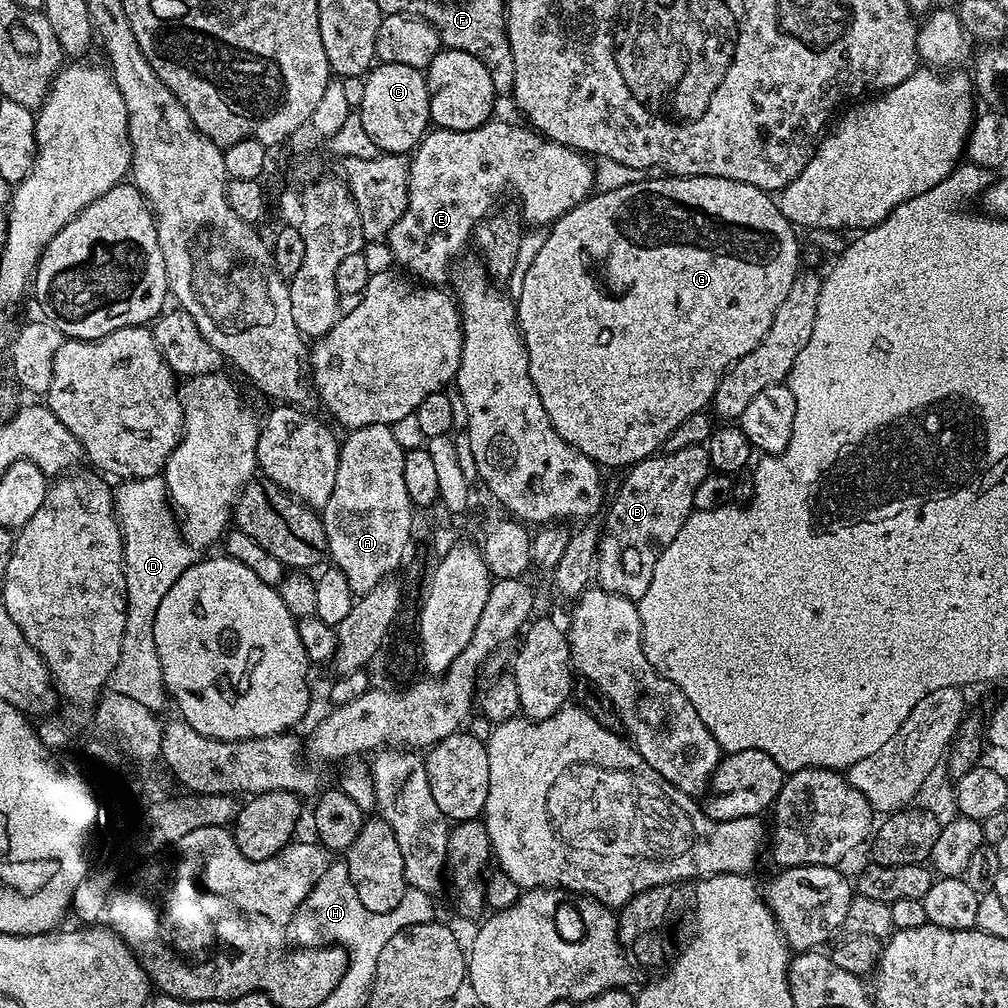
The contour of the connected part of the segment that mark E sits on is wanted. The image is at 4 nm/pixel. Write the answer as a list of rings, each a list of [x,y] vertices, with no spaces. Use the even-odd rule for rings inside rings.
[[[493,118],[481,128],[469,132],[436,128],[416,145],[408,165],[408,209],[398,222],[394,222],[386,237],[393,261],[401,264],[399,267],[405,273],[425,285],[444,286],[448,280],[448,259],[458,255],[467,240],[469,243],[476,221],[485,219],[493,211],[492,203],[507,188],[516,192],[520,208],[524,211],[523,219],[528,219],[532,226],[549,225],[568,213],[574,205],[588,199],[594,188],[593,161],[585,153],[549,140],[531,127],[523,127]]]

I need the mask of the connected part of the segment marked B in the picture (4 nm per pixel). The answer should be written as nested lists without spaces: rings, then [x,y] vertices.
[[[704,444],[686,446],[686,450],[661,451],[627,469],[628,477],[621,482],[612,505],[611,500],[607,505],[608,517],[602,520],[594,569],[594,580],[599,587],[627,600],[639,602],[643,598],[646,590],[650,590],[650,578],[654,578],[654,566],[662,550],[678,538],[678,530],[682,530],[686,518],[692,515],[694,490],[698,490],[698,482],[709,471]]]

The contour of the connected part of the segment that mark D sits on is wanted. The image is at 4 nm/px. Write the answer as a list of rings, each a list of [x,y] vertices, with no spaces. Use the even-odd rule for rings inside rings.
[[[163,475],[137,476],[120,483],[124,484],[115,485],[114,488],[114,503],[120,532],[124,535],[128,617],[110,688],[118,694],[135,698],[142,706],[160,714],[164,707],[169,707],[170,697],[168,687],[164,684],[158,646],[154,642],[154,618],[158,614],[158,606],[162,606],[162,598],[170,594],[170,586],[174,586],[174,582],[178,582],[178,578],[182,578],[182,574],[197,563],[197,549],[184,538],[169,504],[168,487],[164,485]]]

